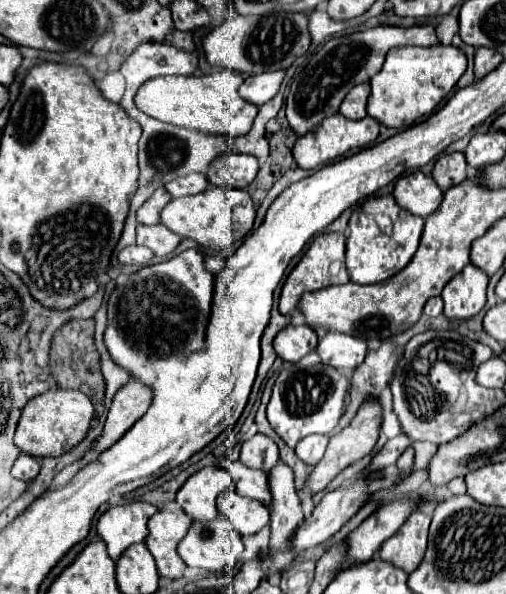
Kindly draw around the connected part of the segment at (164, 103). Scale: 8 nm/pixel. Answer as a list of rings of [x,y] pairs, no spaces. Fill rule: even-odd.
[[[222,70],[208,76],[156,76],[138,88],[134,102],[144,114],[166,124],[236,138],[250,130],[258,114],[258,106],[240,98],[238,88],[242,82],[244,76],[234,70]]]

